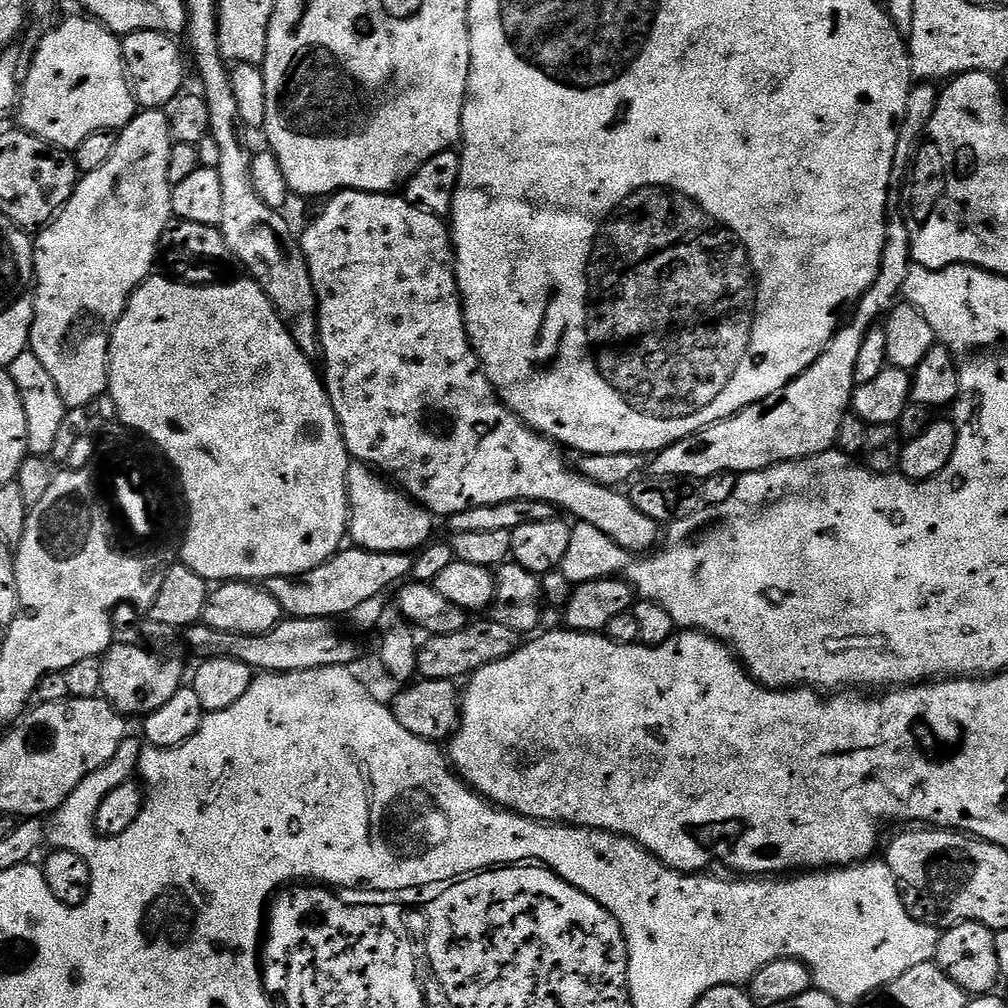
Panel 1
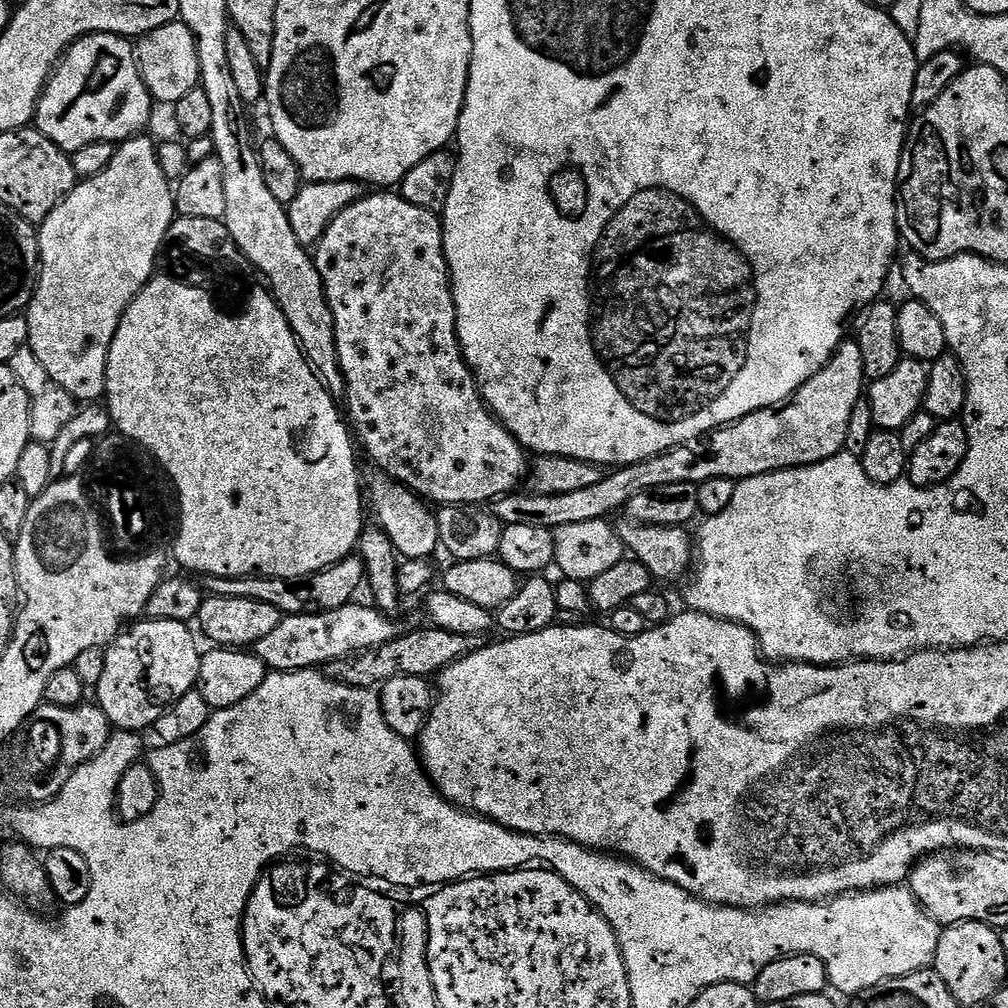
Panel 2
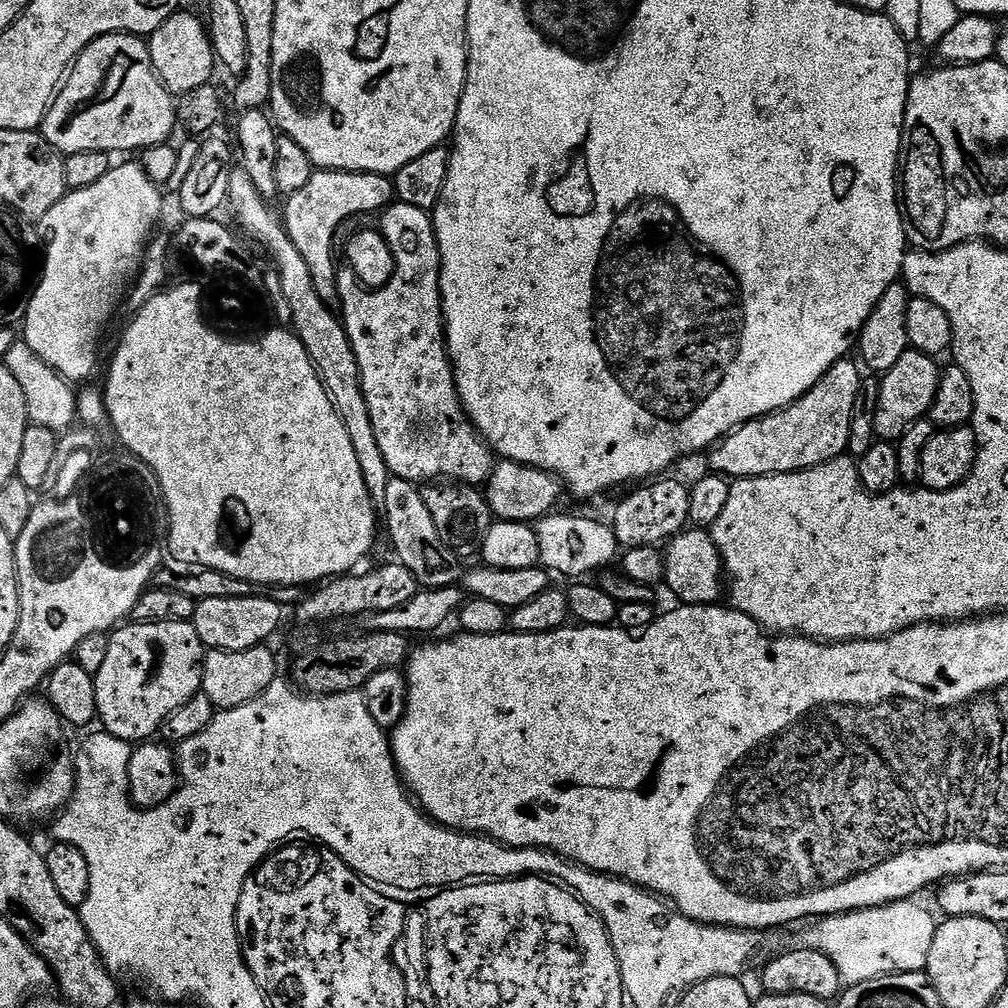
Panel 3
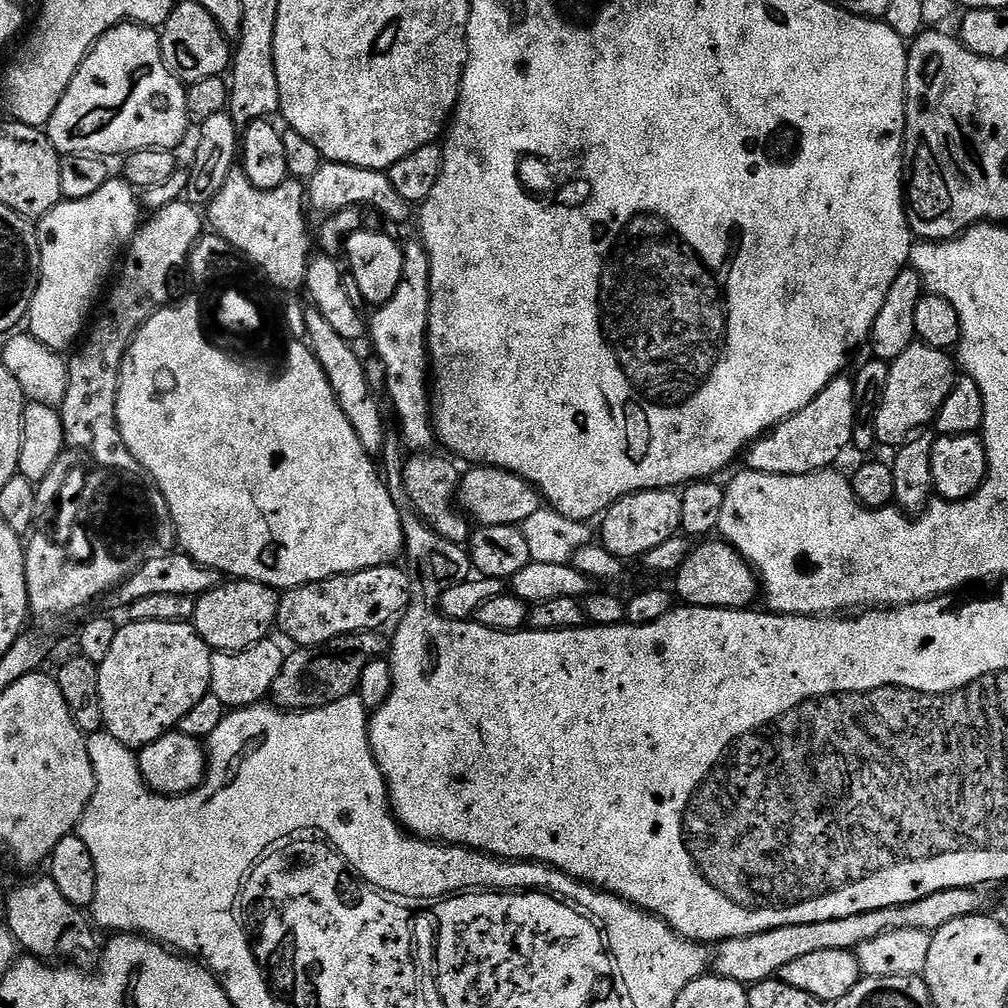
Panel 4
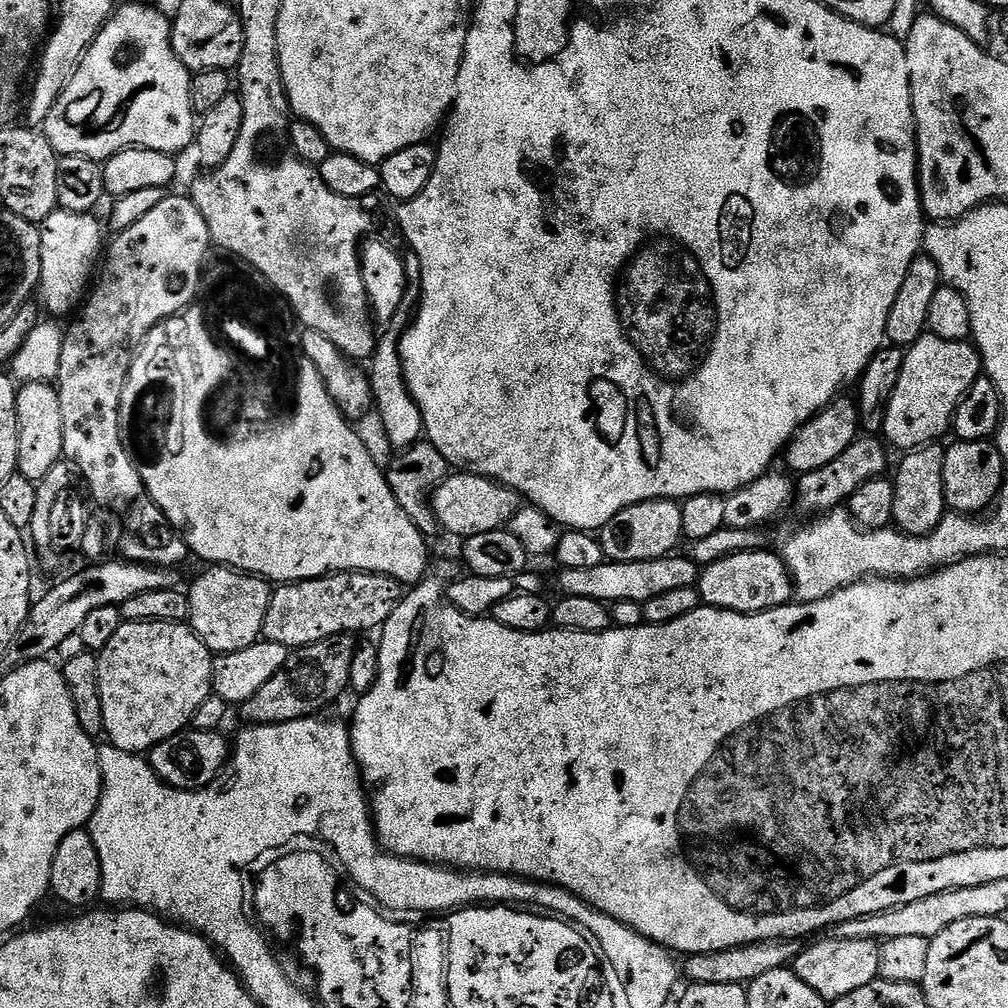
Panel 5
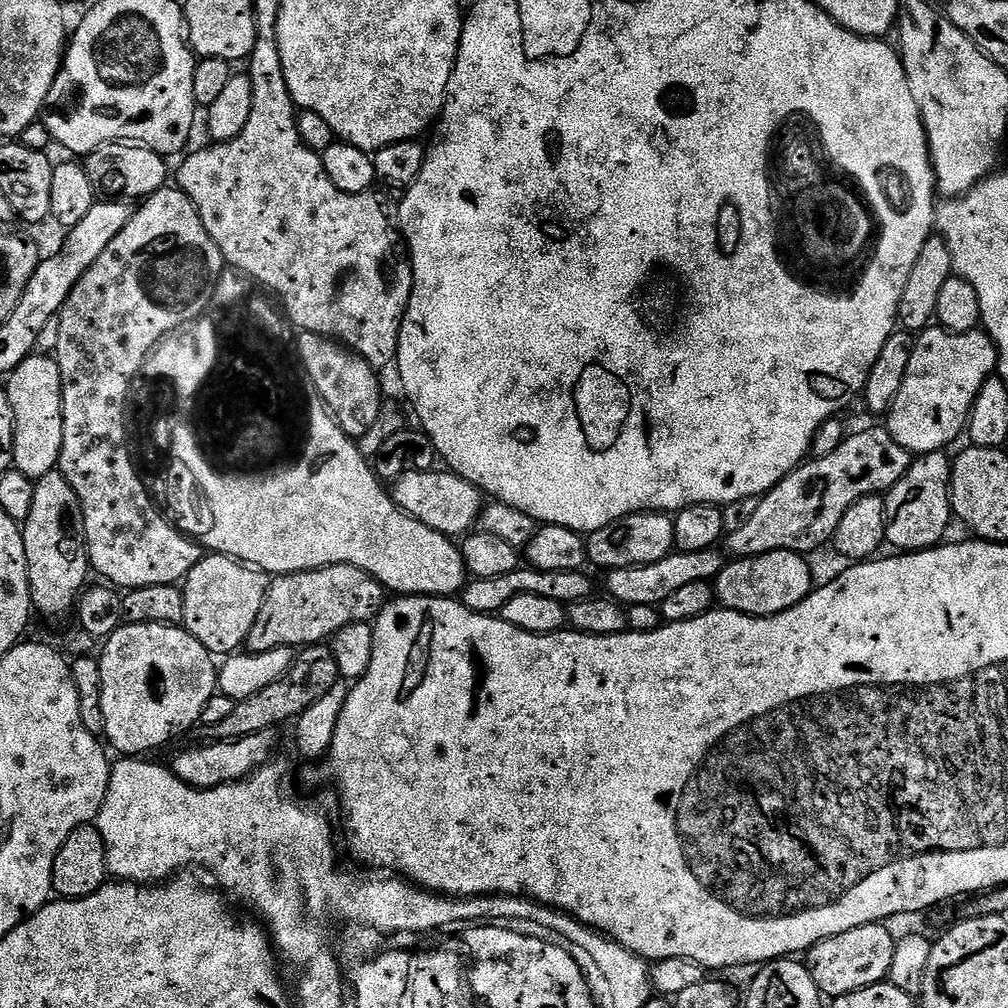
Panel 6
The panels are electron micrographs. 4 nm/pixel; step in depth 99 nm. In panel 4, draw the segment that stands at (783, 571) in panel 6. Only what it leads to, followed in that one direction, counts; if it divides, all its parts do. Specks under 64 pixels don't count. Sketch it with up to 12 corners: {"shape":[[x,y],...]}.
{"shape":[[723,538],[697,543],[674,574],[685,605],[747,609],[751,564]]}

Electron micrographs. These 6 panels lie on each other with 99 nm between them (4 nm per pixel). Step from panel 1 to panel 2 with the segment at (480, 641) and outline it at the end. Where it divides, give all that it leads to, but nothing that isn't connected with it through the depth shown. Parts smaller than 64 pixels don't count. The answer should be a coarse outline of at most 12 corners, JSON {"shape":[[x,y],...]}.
{"shape":[[425,626],[323,665],[325,676],[376,690],[435,677],[476,651],[477,637]]}

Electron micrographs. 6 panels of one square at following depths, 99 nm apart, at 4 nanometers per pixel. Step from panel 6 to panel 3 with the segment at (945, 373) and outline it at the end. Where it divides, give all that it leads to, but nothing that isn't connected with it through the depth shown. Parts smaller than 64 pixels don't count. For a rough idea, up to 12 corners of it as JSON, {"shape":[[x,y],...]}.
{"shape":[[915,350],[883,373],[876,436],[931,413],[941,365]]}

